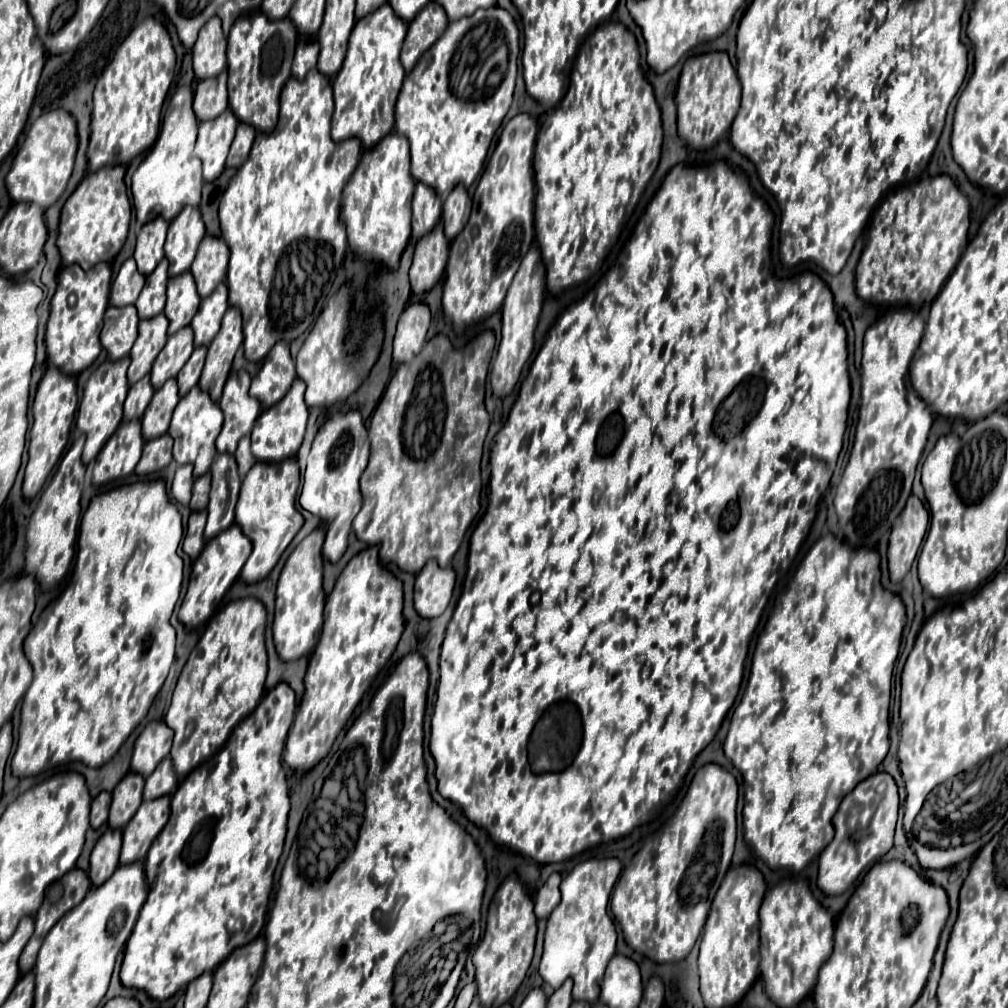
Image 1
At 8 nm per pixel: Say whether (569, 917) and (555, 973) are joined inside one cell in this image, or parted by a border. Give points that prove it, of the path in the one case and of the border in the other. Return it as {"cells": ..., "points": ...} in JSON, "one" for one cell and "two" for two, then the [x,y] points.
{"cells":"one","points":[[561,945]]}

